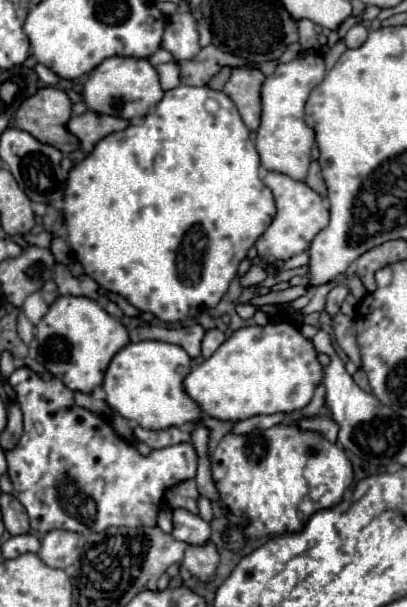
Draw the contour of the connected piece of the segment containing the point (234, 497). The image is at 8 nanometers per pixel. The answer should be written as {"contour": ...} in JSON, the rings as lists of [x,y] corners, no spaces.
{"contour":[[[319,385],[313,401],[303,411],[297,411],[297,417],[247,435],[227,433],[213,451],[211,471],[221,501],[235,515],[249,519],[243,529],[223,531],[223,541],[229,549],[239,549],[247,539],[259,539],[263,535],[299,533],[315,511],[337,505],[345,489],[353,483],[353,467],[341,447],[329,443],[319,433],[299,431],[291,425],[299,417],[315,415],[323,407],[323,397],[325,387]]]}

